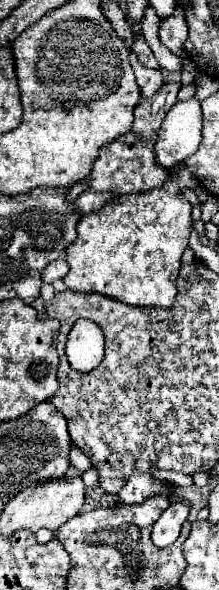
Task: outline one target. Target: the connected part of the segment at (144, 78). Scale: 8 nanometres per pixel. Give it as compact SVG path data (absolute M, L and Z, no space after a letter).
M135 54L131 56L131 66L133 66L133 72L135 72L135 78L137 78L137 84L139 84L139 88L141 88L141 96L143 96L143 98L153 96L153 94L163 86L161 70L149 70L149 68L145 68L145 66L135 58Z

